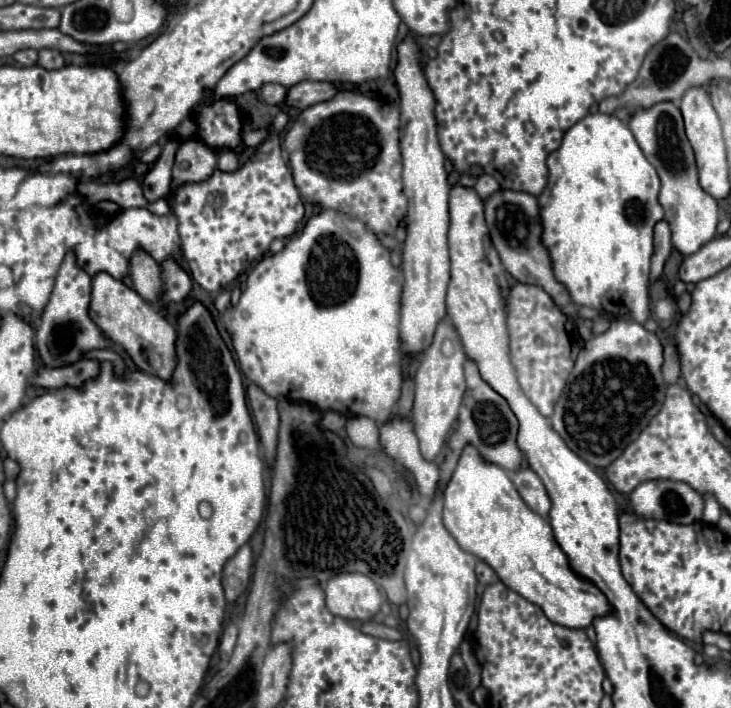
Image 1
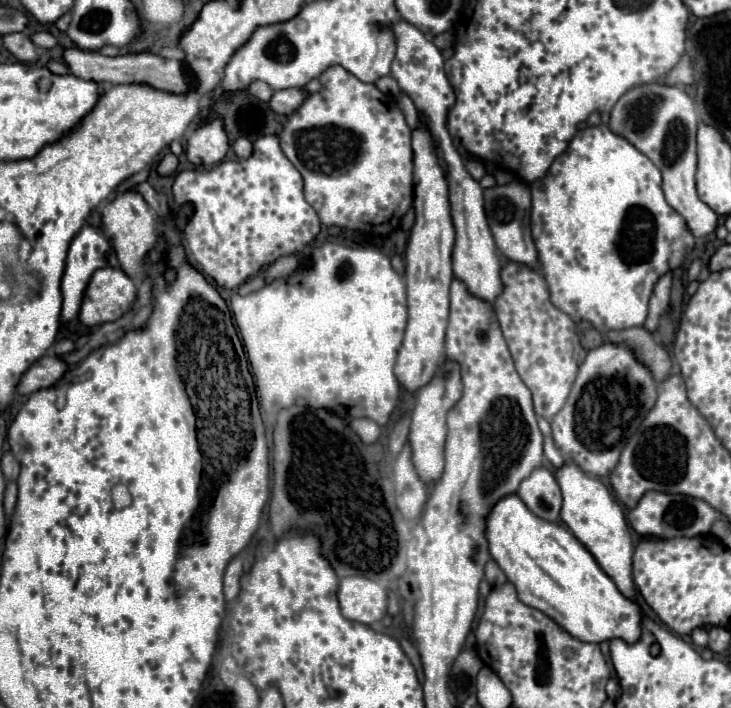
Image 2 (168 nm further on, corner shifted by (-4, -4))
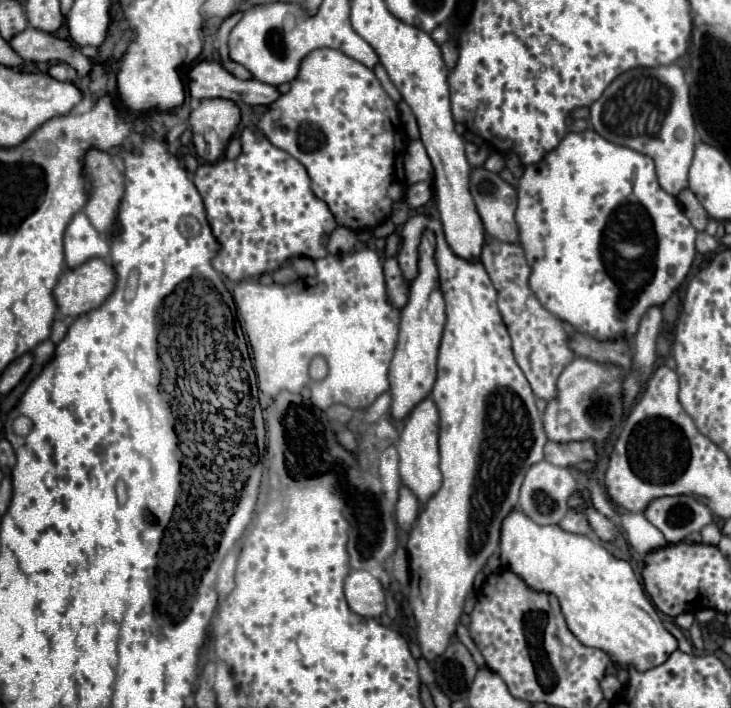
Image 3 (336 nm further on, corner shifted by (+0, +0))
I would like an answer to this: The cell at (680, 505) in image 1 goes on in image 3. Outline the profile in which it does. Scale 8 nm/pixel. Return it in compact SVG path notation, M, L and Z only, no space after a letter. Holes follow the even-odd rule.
M692 496L656 498L650 508L644 510L644 514L670 544L682 542L688 534L700 532L712 522L710 510Z

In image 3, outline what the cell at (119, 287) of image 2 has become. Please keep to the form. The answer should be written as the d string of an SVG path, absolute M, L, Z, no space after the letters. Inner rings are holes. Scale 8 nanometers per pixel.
M92 258L78 268L66 268L54 286L58 312L70 318L90 312L110 296L114 284L116 272L102 258Z

